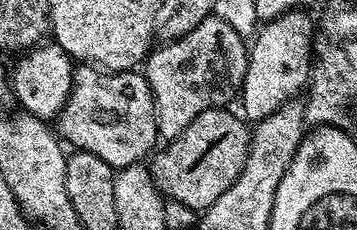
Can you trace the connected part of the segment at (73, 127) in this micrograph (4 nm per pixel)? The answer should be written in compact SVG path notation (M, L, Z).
M90 65L75 66L70 96L62 106L61 115L57 116L56 127L61 138L67 144L71 143L71 148L96 153L96 157L100 157L100 161L108 161L108 165L115 169L143 162L147 158L145 155L149 156L160 143L154 94L148 85L145 74L138 69L109 72L105 69L95 69Z

